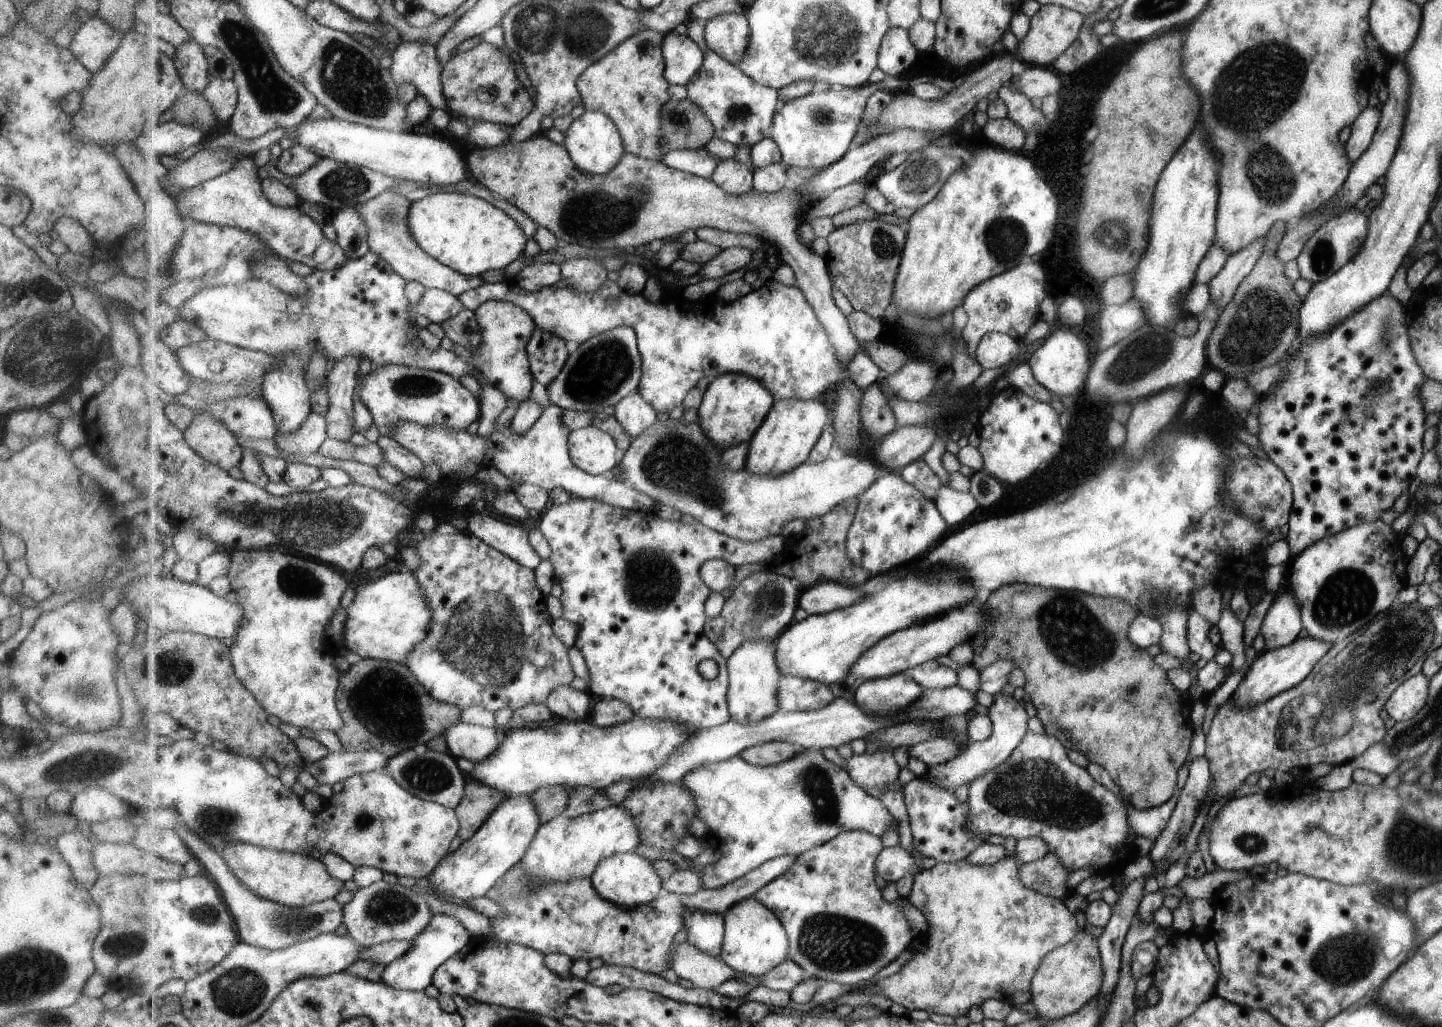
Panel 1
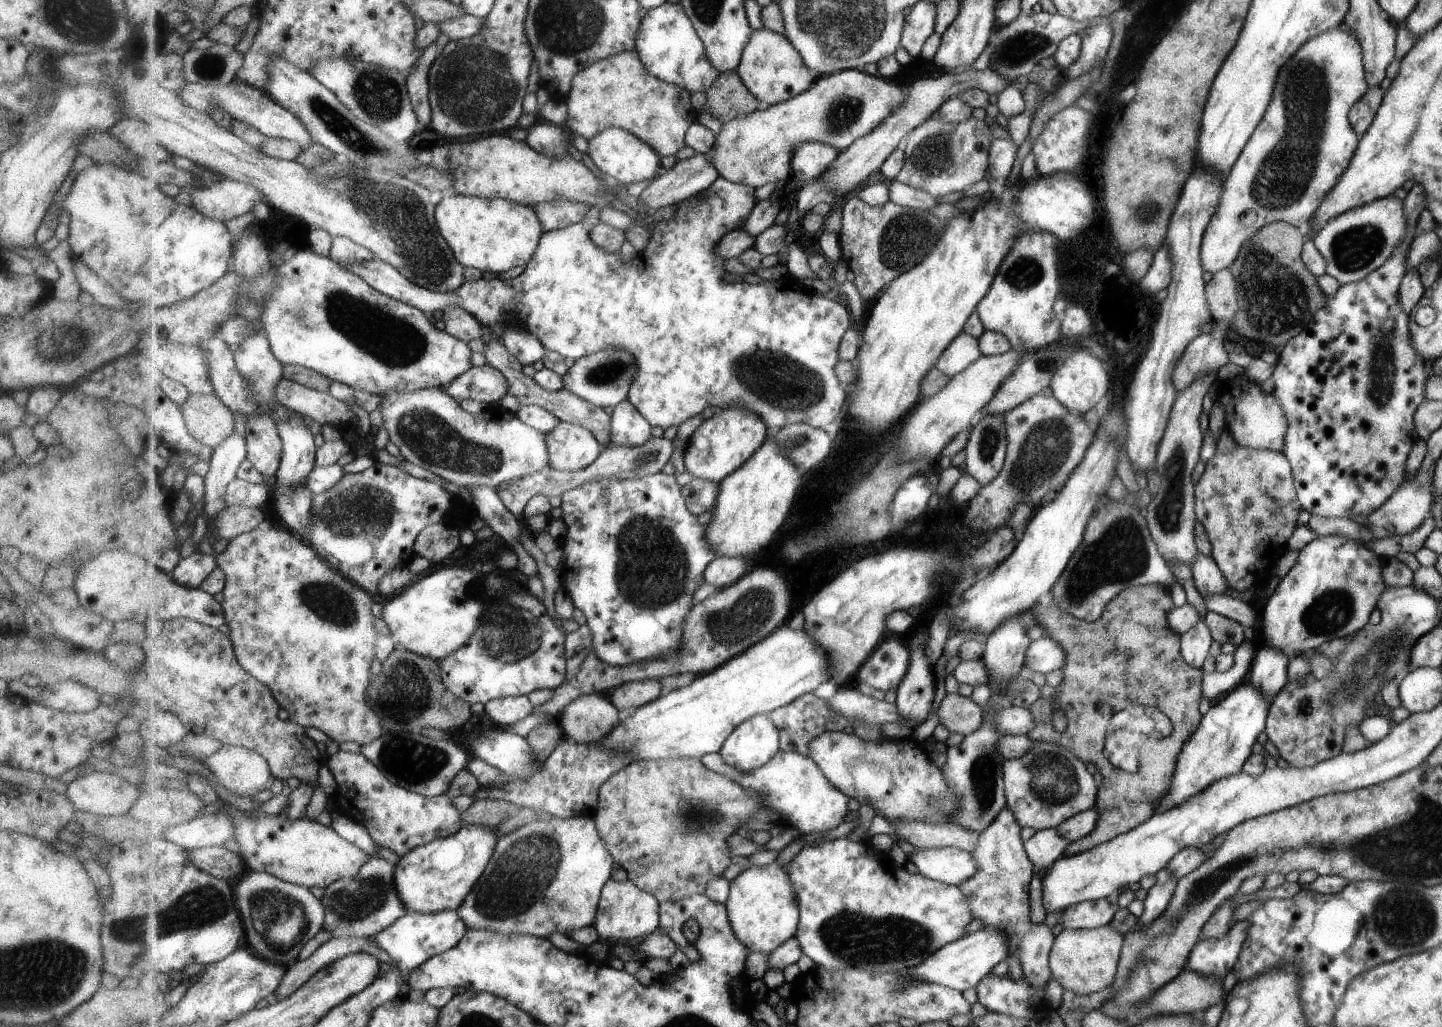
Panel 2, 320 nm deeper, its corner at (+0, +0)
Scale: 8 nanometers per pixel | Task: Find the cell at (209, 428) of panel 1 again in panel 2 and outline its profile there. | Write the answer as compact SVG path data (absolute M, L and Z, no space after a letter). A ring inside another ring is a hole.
M190 393L182 410L188 431L201 444L217 448L235 432L235 413L215 394Z

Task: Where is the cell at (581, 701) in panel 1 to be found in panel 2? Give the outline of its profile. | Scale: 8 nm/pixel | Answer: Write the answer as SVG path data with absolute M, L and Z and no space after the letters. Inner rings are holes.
M607 694L580 696L558 720L566 738L583 744L597 744L619 726L619 710Z

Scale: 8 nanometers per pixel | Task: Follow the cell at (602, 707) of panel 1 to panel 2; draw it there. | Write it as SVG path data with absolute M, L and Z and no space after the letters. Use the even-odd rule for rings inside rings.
M658 679L633 681L617 687L609 695L610 700L619 709L636 708L636 710L661 696L661 682Z

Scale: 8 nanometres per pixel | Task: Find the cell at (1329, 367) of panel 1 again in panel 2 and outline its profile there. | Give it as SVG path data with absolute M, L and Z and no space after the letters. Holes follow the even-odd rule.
M1420 184L1414 185L1407 191L1402 200L1402 209L1406 218L1406 231L1402 241L1396 247L1390 257L1386 259L1379 268L1372 270L1367 276L1352 283L1339 285L1339 288L1332 294L1327 302L1319 307L1312 316L1310 322L1295 335L1293 339L1281 349L1279 360L1271 376L1274 380L1274 395L1280 400L1284 415L1288 420L1288 430L1284 437L1284 446L1281 450L1283 456L1290 461L1290 465L1295 480L1296 496L1302 507L1309 511L1311 515L1317 515L1321 518L1339 517L1349 518L1362 514L1367 516L1377 507L1385 503L1393 494L1394 490L1403 481L1404 464L1407 460L1407 454L1413 442L1419 438L1414 431L1414 412L1417 410L1421 400L1423 400L1423 386L1425 386L1425 374L1423 374L1423 360L1415 352L1414 345L1410 341L1410 315L1405 314L1398 305L1398 288L1401 286L1402 276L1406 268L1406 252L1409 243L1414 237L1414 228L1418 222L1418 216L1421 210L1426 207L1426 196L1423 187Z

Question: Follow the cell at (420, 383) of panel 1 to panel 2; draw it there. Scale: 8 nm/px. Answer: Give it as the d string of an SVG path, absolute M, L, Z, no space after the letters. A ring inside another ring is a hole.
M484 364L471 367L449 386L442 388L457 400L469 398L491 406L508 394L510 382L498 368Z

